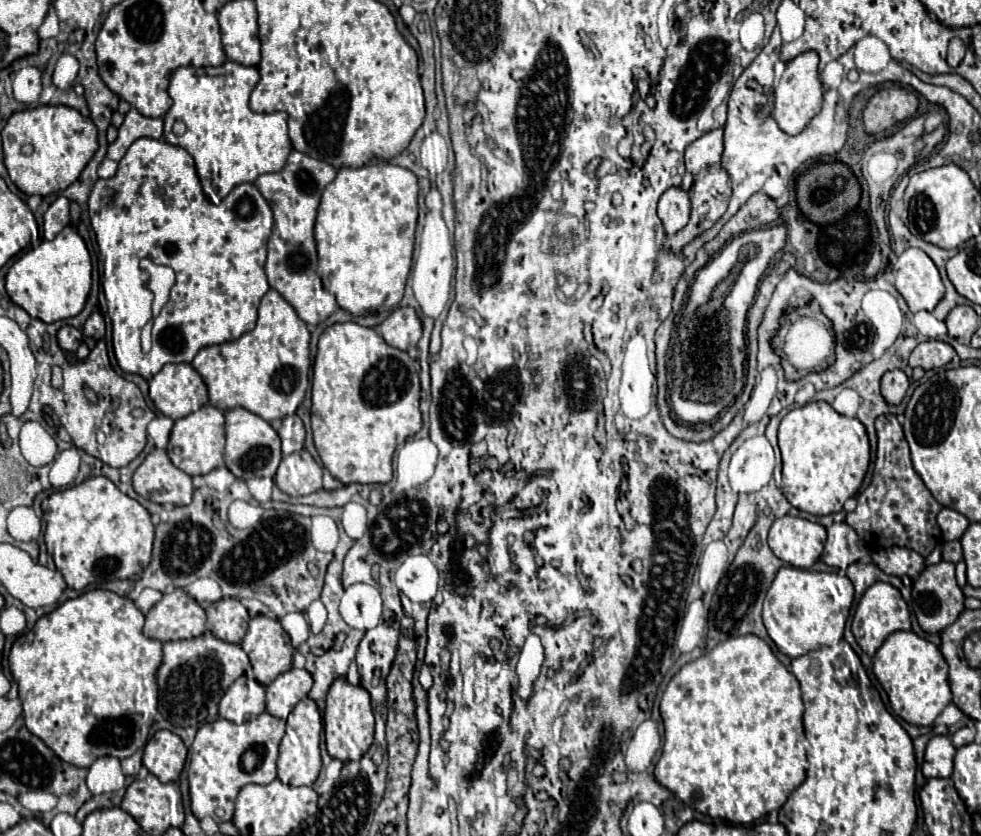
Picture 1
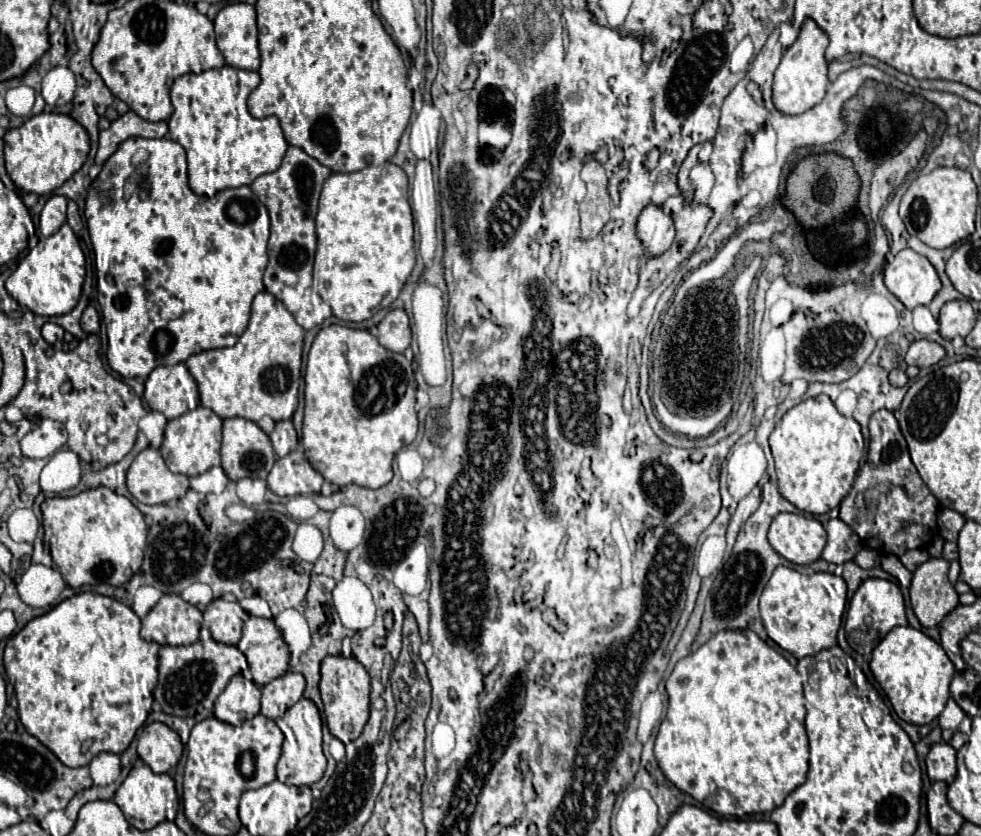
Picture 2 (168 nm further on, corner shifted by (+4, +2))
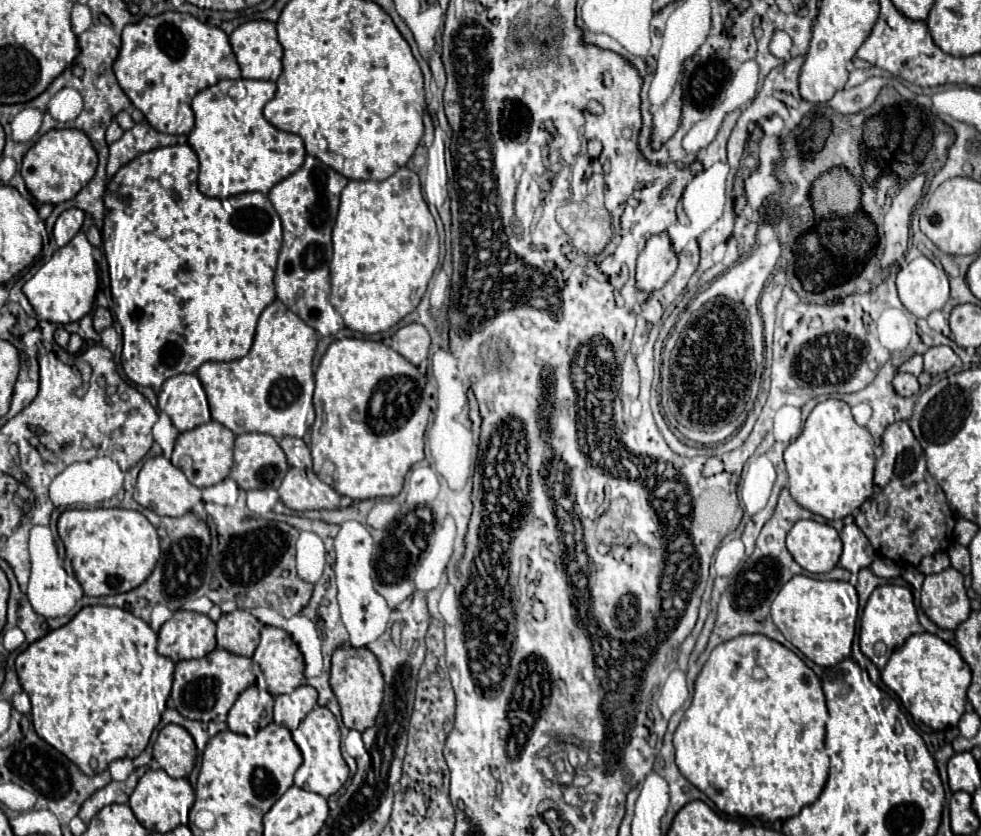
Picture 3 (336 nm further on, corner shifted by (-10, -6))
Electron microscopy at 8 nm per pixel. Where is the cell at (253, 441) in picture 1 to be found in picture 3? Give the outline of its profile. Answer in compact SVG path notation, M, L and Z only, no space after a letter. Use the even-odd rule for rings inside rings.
M240 434L236 436L234 443L234 466L230 472L230 478L236 480L236 484L242 490L252 488L278 488L282 484L282 478L288 472L286 454L280 448L280 444L270 434Z

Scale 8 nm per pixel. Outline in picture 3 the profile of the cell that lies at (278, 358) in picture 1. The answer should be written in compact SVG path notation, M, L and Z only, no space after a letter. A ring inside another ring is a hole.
M274 300L266 310L262 312L254 336L254 344L250 352L232 362L206 362L198 368L198 378L206 390L212 418L226 428L230 428L234 434L244 432L262 432L270 434L274 438L284 436L298 436L302 438L306 430L314 422L314 370L312 370L312 358L318 344L318 334L314 328L310 328L306 322L302 322L292 310L288 310L280 300Z

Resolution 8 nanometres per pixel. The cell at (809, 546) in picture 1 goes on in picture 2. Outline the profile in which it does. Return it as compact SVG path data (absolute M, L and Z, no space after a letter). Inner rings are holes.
M778 514L770 526L768 540L792 564L812 564L826 546L826 530L812 516Z

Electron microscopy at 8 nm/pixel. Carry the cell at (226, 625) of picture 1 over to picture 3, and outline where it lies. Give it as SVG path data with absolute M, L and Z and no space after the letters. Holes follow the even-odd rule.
M246 610L222 614L216 622L218 648L240 656L252 656L260 640L260 622Z

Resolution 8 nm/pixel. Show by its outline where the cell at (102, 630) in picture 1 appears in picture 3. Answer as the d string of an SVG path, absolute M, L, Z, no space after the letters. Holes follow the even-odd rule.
M86 606L82 608L68 624L50 630L44 638L32 642L24 652L18 654L16 658L16 672L24 692L30 696L32 700L32 724L36 728L36 734L48 742L50 746L54 746L60 754L64 754L70 762L74 762L86 776L94 776L96 772L102 772L108 768L108 764L112 760L118 758L136 758L144 752L144 748L150 742L150 734L156 728L156 724L160 722L162 712L166 710L166 700L170 698L170 688L172 688L172 674L174 674L174 660L166 658L162 654L156 652L156 632L140 618L136 618L132 612L116 608L116 606ZM96 758L98 760L98 770L90 768L90 760Z

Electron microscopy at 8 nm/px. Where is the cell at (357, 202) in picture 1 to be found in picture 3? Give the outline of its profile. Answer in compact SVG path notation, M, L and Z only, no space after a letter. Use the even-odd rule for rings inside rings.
M400 168L396 174L392 174L386 180L380 180L380 182L376 182L376 180L350 180L346 184L346 188L342 190L342 194L340 194L340 208L338 208L336 224L334 224L332 230L332 250L333 255L329 266L331 280L330 304L342 314L346 328L350 328L354 332L362 332L362 334L376 334L376 332L388 330L390 326L400 322L406 314L410 314L418 306L420 298L424 296L428 280L432 278L432 274L434 274L434 270L438 266L438 234L436 234L436 224L434 224L434 218L432 218L432 214L430 214L430 210L428 210L428 206L426 206L426 202L422 198L418 174L408 170L408 168Z

